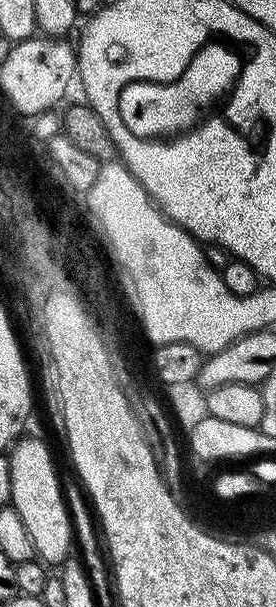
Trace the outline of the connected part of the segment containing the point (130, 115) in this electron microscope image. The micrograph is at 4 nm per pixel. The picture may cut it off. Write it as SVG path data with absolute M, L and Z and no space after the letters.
M209 32L197 48L193 48L191 59L187 66L183 66L183 74L179 76L165 76L163 82L151 82L149 76L139 80L129 80L125 88L119 90L119 119L121 128L137 140L137 144L181 144L181 138L188 134L190 128L201 132L201 124L209 120L215 114L214 110L220 109L219 115L228 118L229 111L226 108L233 104L233 96L237 96L235 84L240 76L245 76L244 68L249 68L253 60L257 60L257 44L249 44L249 40L237 40L237 36L229 36L229 32Z

